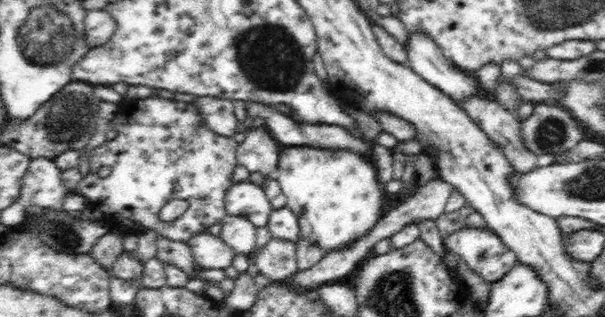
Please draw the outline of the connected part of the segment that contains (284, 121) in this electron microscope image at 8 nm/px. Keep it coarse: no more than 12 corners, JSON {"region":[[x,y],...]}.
{"region":[[244,101],[281,145],[370,155],[363,138],[325,123],[294,121],[271,105]]}

